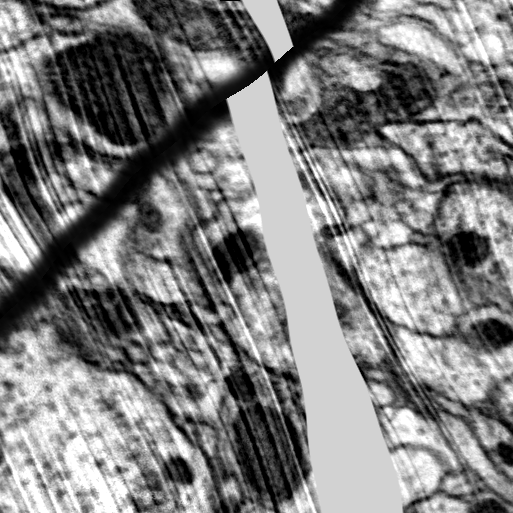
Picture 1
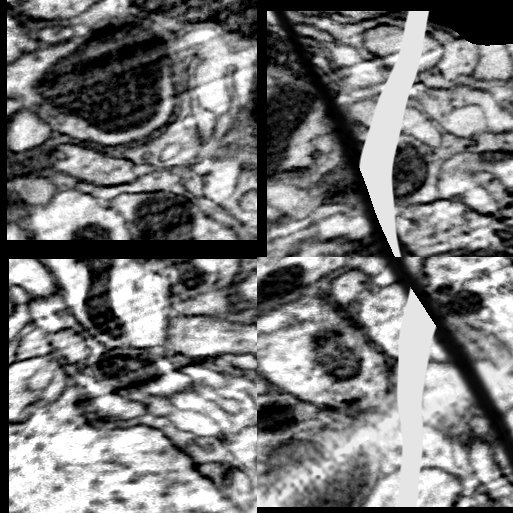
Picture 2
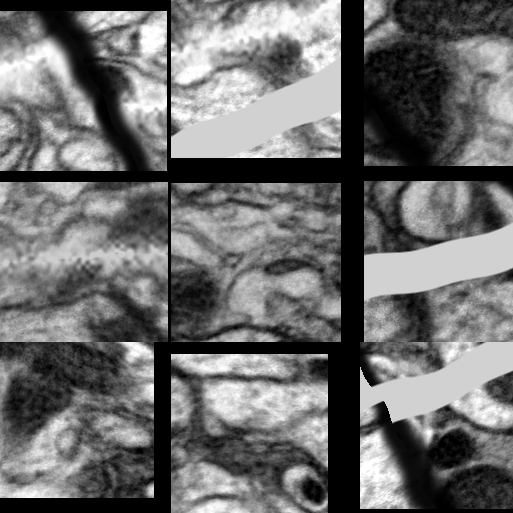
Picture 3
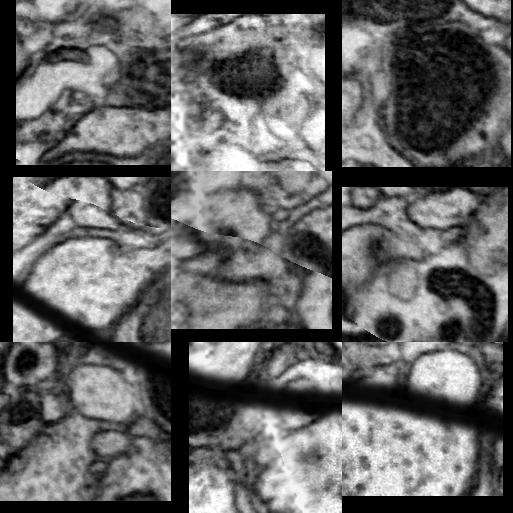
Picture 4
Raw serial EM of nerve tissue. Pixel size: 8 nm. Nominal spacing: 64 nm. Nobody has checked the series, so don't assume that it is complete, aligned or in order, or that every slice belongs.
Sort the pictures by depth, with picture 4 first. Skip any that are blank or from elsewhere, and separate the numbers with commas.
4, 3, 2, 1

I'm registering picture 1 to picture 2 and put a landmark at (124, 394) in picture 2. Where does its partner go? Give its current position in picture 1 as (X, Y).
(102, 334)

